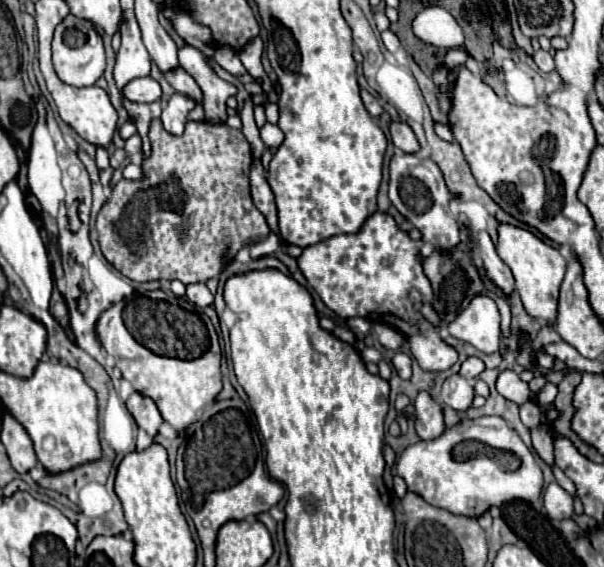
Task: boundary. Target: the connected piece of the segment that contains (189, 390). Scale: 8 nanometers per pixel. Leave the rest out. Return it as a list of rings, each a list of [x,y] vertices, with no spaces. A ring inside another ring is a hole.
[[[123,301],[111,305],[101,319],[97,321],[97,337],[105,351],[115,357],[115,365],[119,367],[121,375],[145,397],[151,397],[161,413],[161,417],[177,431],[183,433],[191,423],[197,421],[197,413],[209,405],[221,391],[221,351],[217,343],[217,335],[213,333],[211,337],[211,347],[209,351],[191,361],[183,359],[167,359],[167,357],[157,357],[143,345],[139,345],[131,333],[125,329],[121,311],[123,311]]]

